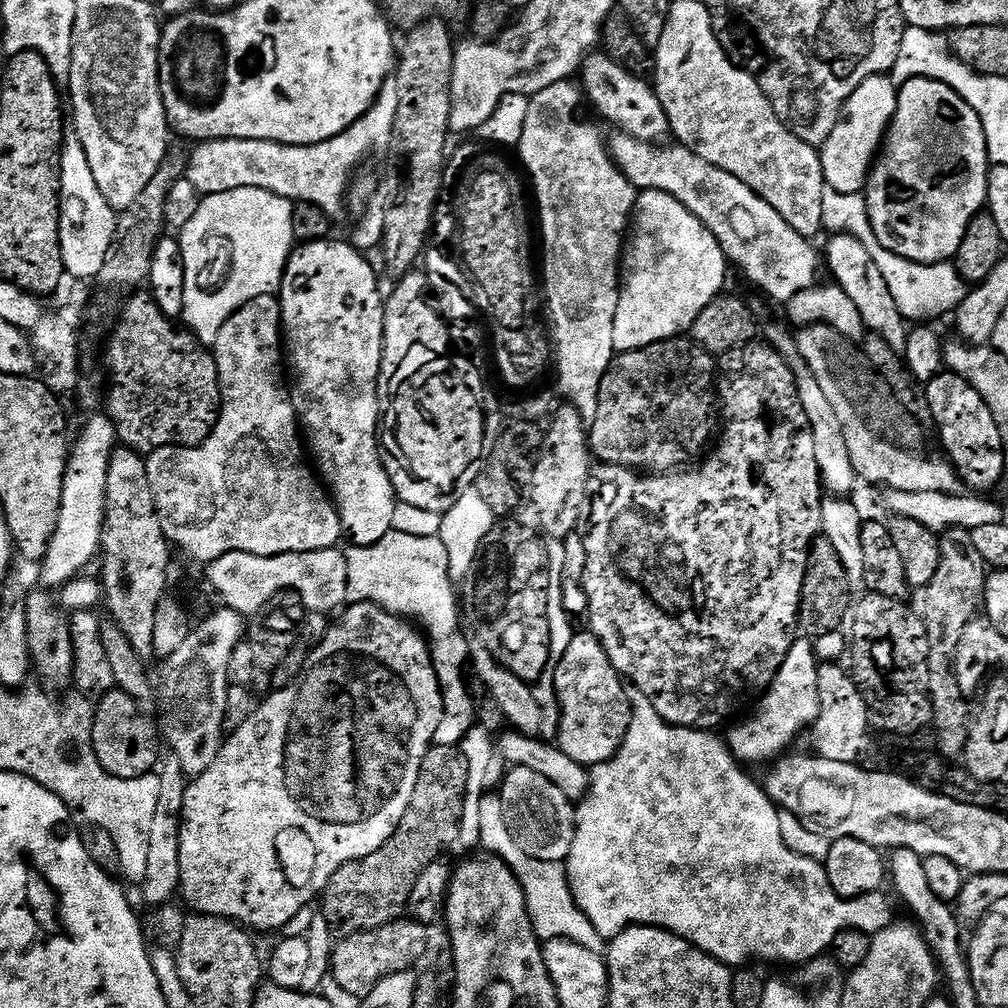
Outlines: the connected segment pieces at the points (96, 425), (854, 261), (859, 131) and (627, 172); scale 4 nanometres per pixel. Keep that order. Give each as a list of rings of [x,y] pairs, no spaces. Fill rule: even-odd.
[[[107,414],[90,417],[80,437],[77,440],[75,437],[64,475],[58,530],[54,530],[54,538],[50,538],[50,550],[46,550],[40,561],[40,583],[45,589],[63,588],[101,555],[100,539],[106,518],[106,478],[110,474],[110,458],[116,453],[117,447],[116,428]]]
[[[836,234],[831,237],[826,252],[826,268],[832,271],[831,279],[858,306],[858,314],[862,314],[862,322],[869,333],[886,338],[887,344],[898,353],[906,351],[909,325],[904,319],[902,310],[898,310],[898,302],[894,302],[894,294],[890,294],[890,286],[886,286],[886,278],[882,278],[882,270],[870,258],[870,250],[858,242],[856,236]]]
[[[891,75],[871,76],[850,94],[844,104],[843,115],[838,126],[834,126],[834,134],[819,149],[824,183],[829,188],[838,190],[838,194],[863,193],[868,183],[874,161],[881,151],[886,139],[889,124],[896,113],[896,93],[898,86]]]
[[[621,130],[617,131],[615,135],[613,140],[611,137],[607,141],[608,150],[612,154],[613,162],[619,166],[624,177],[637,190],[645,192],[658,190],[678,198],[678,202],[682,202],[682,206],[686,206],[686,210],[690,210],[690,214],[694,214],[694,218],[698,218],[702,222],[702,226],[706,226],[706,230],[710,230],[710,234],[714,234],[714,238],[718,238],[725,257],[735,267],[737,264],[744,271],[749,282],[761,288],[770,299],[777,300],[780,306],[784,306],[787,305],[790,298],[794,298],[794,294],[816,287],[821,279],[822,256],[821,253],[820,256],[816,253],[816,248],[812,245],[815,243],[809,237],[798,234],[798,230],[794,230],[794,226],[790,226],[790,222],[786,222],[786,218],[782,218],[782,214],[778,214],[778,210],[774,210],[774,206],[770,206],[770,202],[766,202],[758,194],[754,194],[754,190],[750,190],[750,186],[746,186],[746,182],[742,182],[738,178],[734,178],[734,174],[698,158],[698,154],[694,154],[679,142],[651,144],[628,136]]]

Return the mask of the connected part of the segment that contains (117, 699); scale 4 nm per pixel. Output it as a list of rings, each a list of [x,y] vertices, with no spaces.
[[[119,690],[107,692],[95,705],[94,711],[94,754],[98,754],[98,762],[102,762],[102,766],[111,776],[116,776],[119,780],[133,780],[149,775],[161,763],[161,729],[157,721],[155,724],[153,717],[143,712],[138,702],[134,702],[134,698],[130,698],[130,694]]]

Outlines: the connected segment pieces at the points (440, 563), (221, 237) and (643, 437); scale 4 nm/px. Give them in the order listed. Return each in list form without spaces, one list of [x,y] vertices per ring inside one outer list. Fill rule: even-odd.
[[[420,514],[415,518],[417,520],[409,528],[404,518],[397,519],[394,528],[374,546],[358,547],[353,545],[349,547],[350,550],[345,551],[348,566],[346,601],[349,605],[379,604],[387,612],[395,612],[404,618],[417,616],[430,641],[432,665],[438,674],[442,694],[448,692],[448,708],[452,708],[452,712],[456,712],[456,708],[460,708],[460,712],[464,712],[464,716],[468,716],[468,702],[471,698],[468,693],[468,680],[466,675],[464,676],[464,664],[466,668],[470,660],[470,640],[464,637],[464,632],[460,629],[462,604],[458,599],[458,588],[450,578],[450,561],[446,547],[439,535],[433,534],[438,524],[437,517],[432,514]]]
[[[243,188],[242,190],[226,190],[222,194],[214,194],[201,199],[194,218],[179,229],[178,239],[182,246],[184,259],[184,314],[183,323],[201,344],[214,346],[218,342],[218,334],[222,326],[246,302],[254,302],[254,298],[276,296],[280,291],[280,283],[288,265],[288,258],[294,251],[294,214],[293,201],[282,198],[278,194],[270,194],[270,190]],[[212,252],[232,252],[232,269],[228,272],[228,281],[217,288],[203,288],[200,283],[204,275],[212,268]]]
[[[677,338],[654,342],[638,350],[621,352],[613,359],[602,378],[598,410],[590,422],[588,442],[593,457],[601,464],[622,466],[644,474],[667,474],[699,461],[709,451],[710,441],[717,428],[717,357],[691,338]]]

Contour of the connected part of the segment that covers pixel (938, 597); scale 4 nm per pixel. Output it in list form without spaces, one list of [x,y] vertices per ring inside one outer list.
[[[950,528],[940,536],[940,565],[938,574],[934,574],[934,582],[923,589],[924,612],[922,619],[928,626],[928,640],[936,640],[936,652],[942,652],[955,657],[956,647],[962,638],[966,626],[976,619],[984,603],[986,585],[986,565],[982,554],[978,554],[978,546],[974,546],[972,532],[967,528]]]

